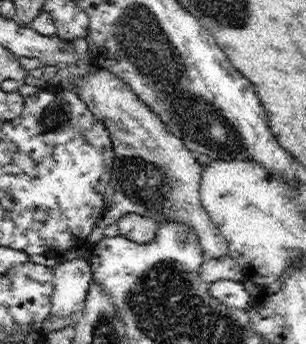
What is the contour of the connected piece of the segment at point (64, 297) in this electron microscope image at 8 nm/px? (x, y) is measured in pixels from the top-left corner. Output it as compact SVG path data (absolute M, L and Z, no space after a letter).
M75 258L54 267L52 316L69 318L84 306L92 270L88 260Z

